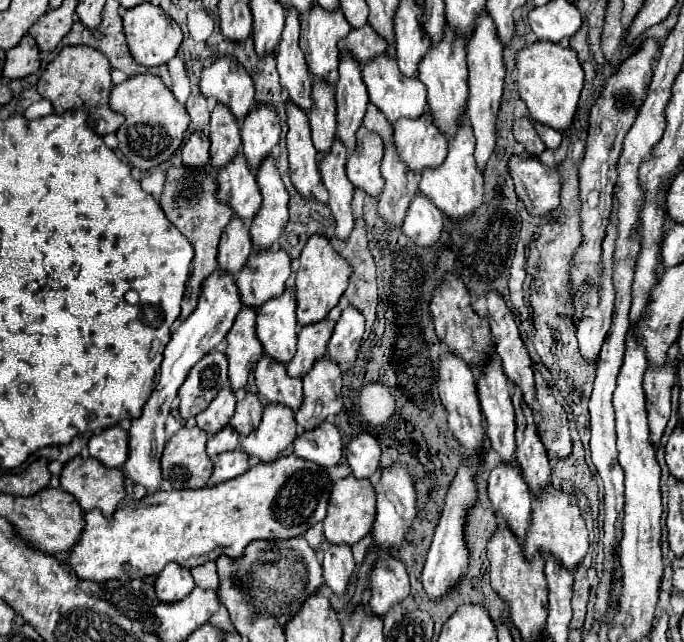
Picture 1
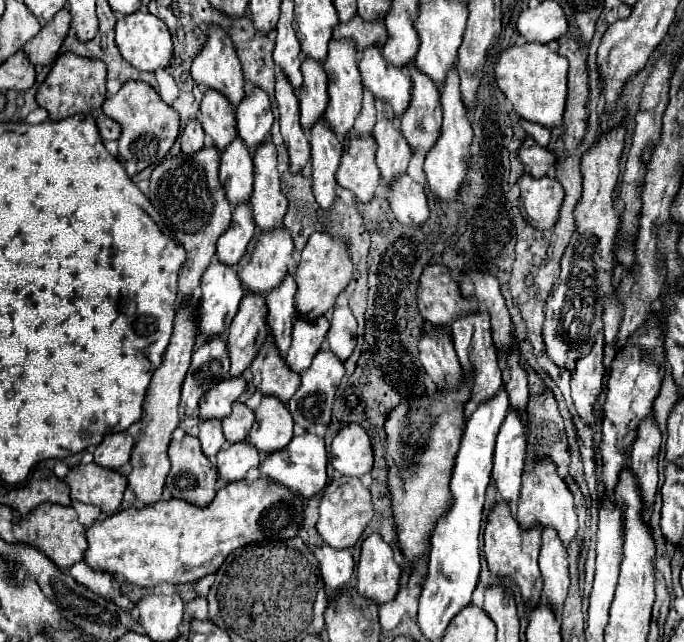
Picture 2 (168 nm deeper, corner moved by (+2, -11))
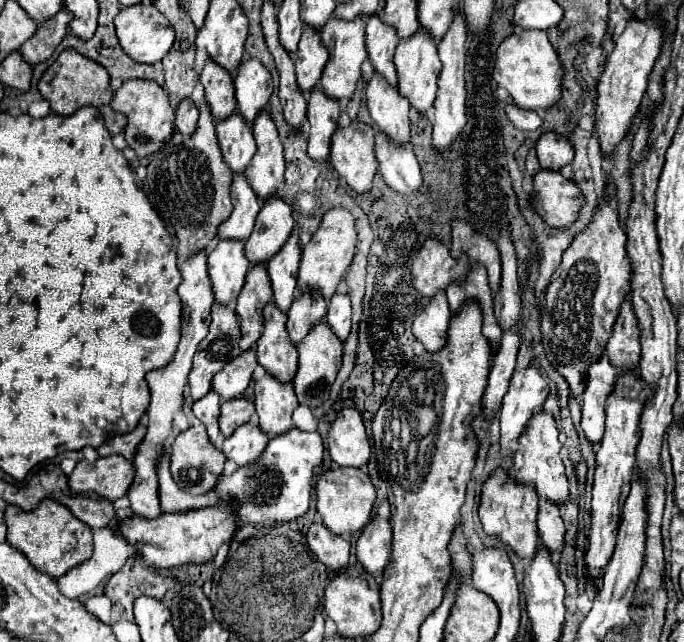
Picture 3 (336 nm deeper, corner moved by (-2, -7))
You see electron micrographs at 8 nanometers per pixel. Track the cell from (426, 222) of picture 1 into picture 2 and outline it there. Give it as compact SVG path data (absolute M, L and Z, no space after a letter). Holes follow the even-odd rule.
M408 175L398 179L398 187L394 187L394 191L388 189L388 201L398 223L420 227L428 221L430 211L424 187L414 183Z

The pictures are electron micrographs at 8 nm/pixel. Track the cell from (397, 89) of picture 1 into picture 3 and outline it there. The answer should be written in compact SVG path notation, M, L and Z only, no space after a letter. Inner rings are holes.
M370 15L366 21L366 49L374 69L388 79L390 85L396 87L396 71L394 71L394 49L400 37L394 27L380 21L378 15Z

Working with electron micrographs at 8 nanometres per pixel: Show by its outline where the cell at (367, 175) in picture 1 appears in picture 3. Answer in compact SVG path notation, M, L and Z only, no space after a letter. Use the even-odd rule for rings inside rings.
M352 121L344 129L338 127L330 141L330 165L348 183L348 187L354 189L356 193L370 191L374 173L378 169L378 161L374 157L374 129L360 121Z

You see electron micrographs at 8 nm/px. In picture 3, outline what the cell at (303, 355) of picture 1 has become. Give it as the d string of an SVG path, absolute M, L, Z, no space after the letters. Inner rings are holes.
M298 293L292 307L288 309L288 335L296 343L308 335L314 323L320 323L326 315L326 301L320 293Z

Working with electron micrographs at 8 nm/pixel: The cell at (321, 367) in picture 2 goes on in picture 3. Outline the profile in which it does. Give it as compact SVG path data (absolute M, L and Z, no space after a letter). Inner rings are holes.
M316 323L310 327L308 335L302 339L302 343L296 345L300 353L298 361L298 371L294 377L294 389L298 395L298 401L302 405L308 405L310 409L320 407L328 401L330 395L330 385L336 379L336 373L342 363L342 341L334 335L334 331L328 327L328 323Z

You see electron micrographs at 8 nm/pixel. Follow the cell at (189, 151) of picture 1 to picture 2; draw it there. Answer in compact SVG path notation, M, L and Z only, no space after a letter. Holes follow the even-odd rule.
M190 121L184 131L182 131L182 155L194 155L198 151L202 151L204 147L204 129L200 125L200 121Z

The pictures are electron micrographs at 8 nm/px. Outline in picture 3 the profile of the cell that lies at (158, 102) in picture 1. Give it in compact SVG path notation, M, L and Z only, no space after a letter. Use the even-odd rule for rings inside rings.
M142 79L124 81L122 87L114 93L112 109L126 115L128 125L124 129L124 135L128 147L132 147L136 151L136 157L140 159L158 151L174 135L174 109L170 105L168 93L154 81L142 81Z

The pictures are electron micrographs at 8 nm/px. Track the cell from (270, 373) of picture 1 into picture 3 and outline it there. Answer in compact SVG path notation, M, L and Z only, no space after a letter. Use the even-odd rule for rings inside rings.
M272 301L264 307L264 329L258 345L258 363L278 381L292 381L298 369L298 351L286 333L286 313Z

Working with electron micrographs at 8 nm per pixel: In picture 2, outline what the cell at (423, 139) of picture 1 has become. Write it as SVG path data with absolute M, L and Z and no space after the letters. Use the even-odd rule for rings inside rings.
M412 63L408 67L412 71L414 97L406 115L402 115L400 133L414 153L428 155L428 151L436 145L442 127L440 93L436 85L426 75L422 75Z

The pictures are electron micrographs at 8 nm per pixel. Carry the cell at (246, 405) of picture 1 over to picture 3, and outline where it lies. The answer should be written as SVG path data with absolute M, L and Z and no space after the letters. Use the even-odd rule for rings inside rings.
M236 397L236 399L224 401L220 411L222 411L220 413L220 431L224 433L224 437L230 437L238 425L248 423L254 417L254 403L244 397Z

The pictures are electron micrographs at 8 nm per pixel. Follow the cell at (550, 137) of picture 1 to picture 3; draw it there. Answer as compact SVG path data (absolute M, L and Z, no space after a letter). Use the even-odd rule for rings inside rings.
M506 105L506 117L520 131L536 131L542 125L542 117L536 111L526 111L516 105Z

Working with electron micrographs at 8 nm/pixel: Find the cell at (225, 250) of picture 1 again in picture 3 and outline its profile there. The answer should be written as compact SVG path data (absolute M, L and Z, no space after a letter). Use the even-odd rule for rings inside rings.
M234 175L230 185L232 195L232 213L230 217L218 227L220 239L248 239L250 231L254 227L254 219L260 211L258 197L254 195L252 187L248 185L246 175Z

